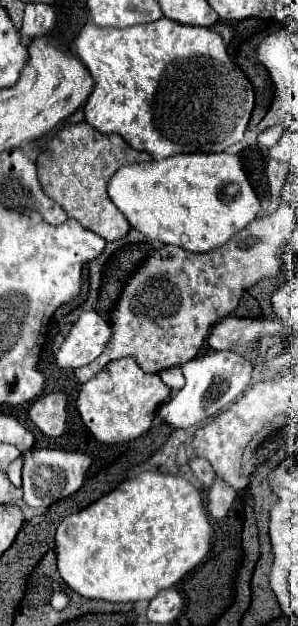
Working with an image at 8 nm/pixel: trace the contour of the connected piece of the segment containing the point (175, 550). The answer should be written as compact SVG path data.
M146 471L146 473L140 473L138 477L134 479L128 479L124 483L120 483L120 487L116 487L114 491L110 491L108 495L104 495L102 499L98 499L96 503L88 505L86 509L78 511L78 513L72 513L68 515L56 529L56 559L58 559L58 573L60 577L64 579L64 583L76 591L78 595L86 597L86 599L104 599L104 601L114 601L114 603L128 603L128 601L150 601L154 599L154 595L158 595L158 591L166 589L166 587L173 587L179 581L181 581L188 573L192 571L208 553L210 549L210 537L212 537L212 525L210 525L210 519L208 519L208 513L206 513L206 507L204 507L204 499L202 499L202 493L192 485L188 483L186 479L182 477L176 477L176 475L168 475L168 473L158 473L158 471Z

